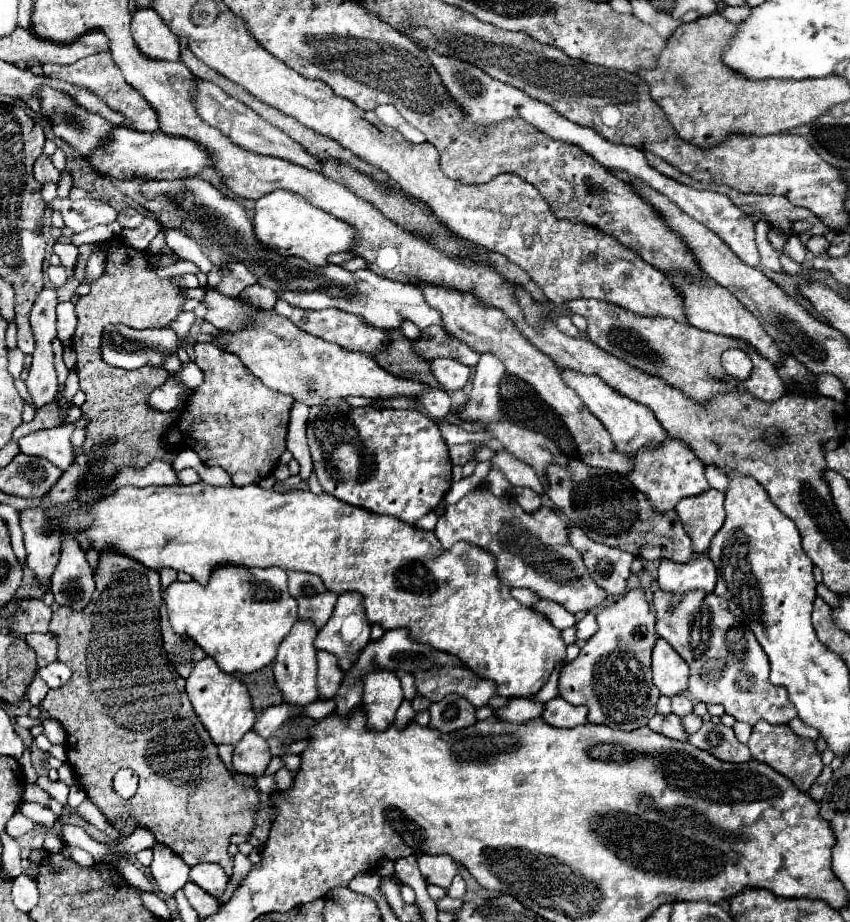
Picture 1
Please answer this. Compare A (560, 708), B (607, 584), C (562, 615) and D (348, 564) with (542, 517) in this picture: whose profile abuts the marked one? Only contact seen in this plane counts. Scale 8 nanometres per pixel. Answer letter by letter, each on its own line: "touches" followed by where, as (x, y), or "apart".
A: apart
B: touches (585, 565)
C: touches (559, 604)
D: touches (478, 547)

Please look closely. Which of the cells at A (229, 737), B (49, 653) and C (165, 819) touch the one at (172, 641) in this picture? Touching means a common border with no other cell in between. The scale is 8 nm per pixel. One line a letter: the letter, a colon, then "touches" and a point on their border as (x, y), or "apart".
A: touches (195, 665)
B: apart
C: touches (164, 648)

